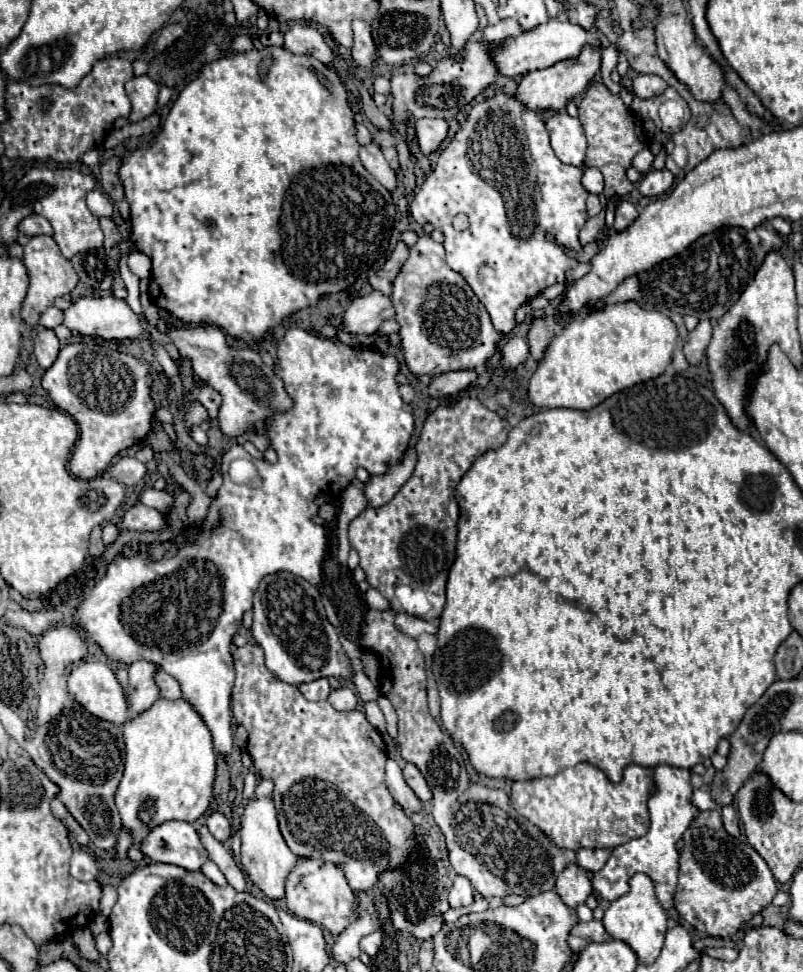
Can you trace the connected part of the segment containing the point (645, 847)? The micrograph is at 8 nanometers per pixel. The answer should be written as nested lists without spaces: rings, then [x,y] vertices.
[[[657,766],[653,768],[653,778],[655,778],[655,794],[649,798],[649,814],[651,814],[651,828],[645,836],[633,838],[617,848],[613,848],[611,858],[607,864],[593,874],[593,890],[599,892],[607,900],[617,900],[619,896],[629,892],[627,880],[635,872],[647,874],[655,882],[657,898],[669,910],[673,906],[673,892],[677,886],[677,840],[683,836],[687,830],[689,822],[697,816],[697,808],[691,804],[691,780],[689,780],[689,770],[683,768],[673,768],[673,766]]]

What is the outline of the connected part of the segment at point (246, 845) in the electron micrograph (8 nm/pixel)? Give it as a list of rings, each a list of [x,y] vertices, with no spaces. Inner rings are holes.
[[[271,796],[265,798],[251,798],[241,814],[241,828],[239,828],[239,838],[241,838],[241,854],[239,862],[245,868],[247,876],[261,888],[261,892],[267,898],[283,898],[285,896],[285,878],[291,872],[291,868],[297,864],[297,856],[287,848],[283,842],[283,836],[279,832],[277,824],[277,814],[275,814],[275,804],[271,802]]]

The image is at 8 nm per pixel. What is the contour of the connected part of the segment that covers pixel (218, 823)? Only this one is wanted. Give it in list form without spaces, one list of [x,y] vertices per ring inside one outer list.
[[[213,812],[207,816],[207,828],[219,842],[225,842],[231,836],[231,824],[221,812]]]

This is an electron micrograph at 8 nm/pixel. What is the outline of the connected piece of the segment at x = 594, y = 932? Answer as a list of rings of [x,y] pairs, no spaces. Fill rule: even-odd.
[[[591,920],[591,922],[579,922],[571,934],[569,934],[569,946],[573,952],[583,950],[591,942],[607,942],[611,936],[607,934],[603,922]]]

